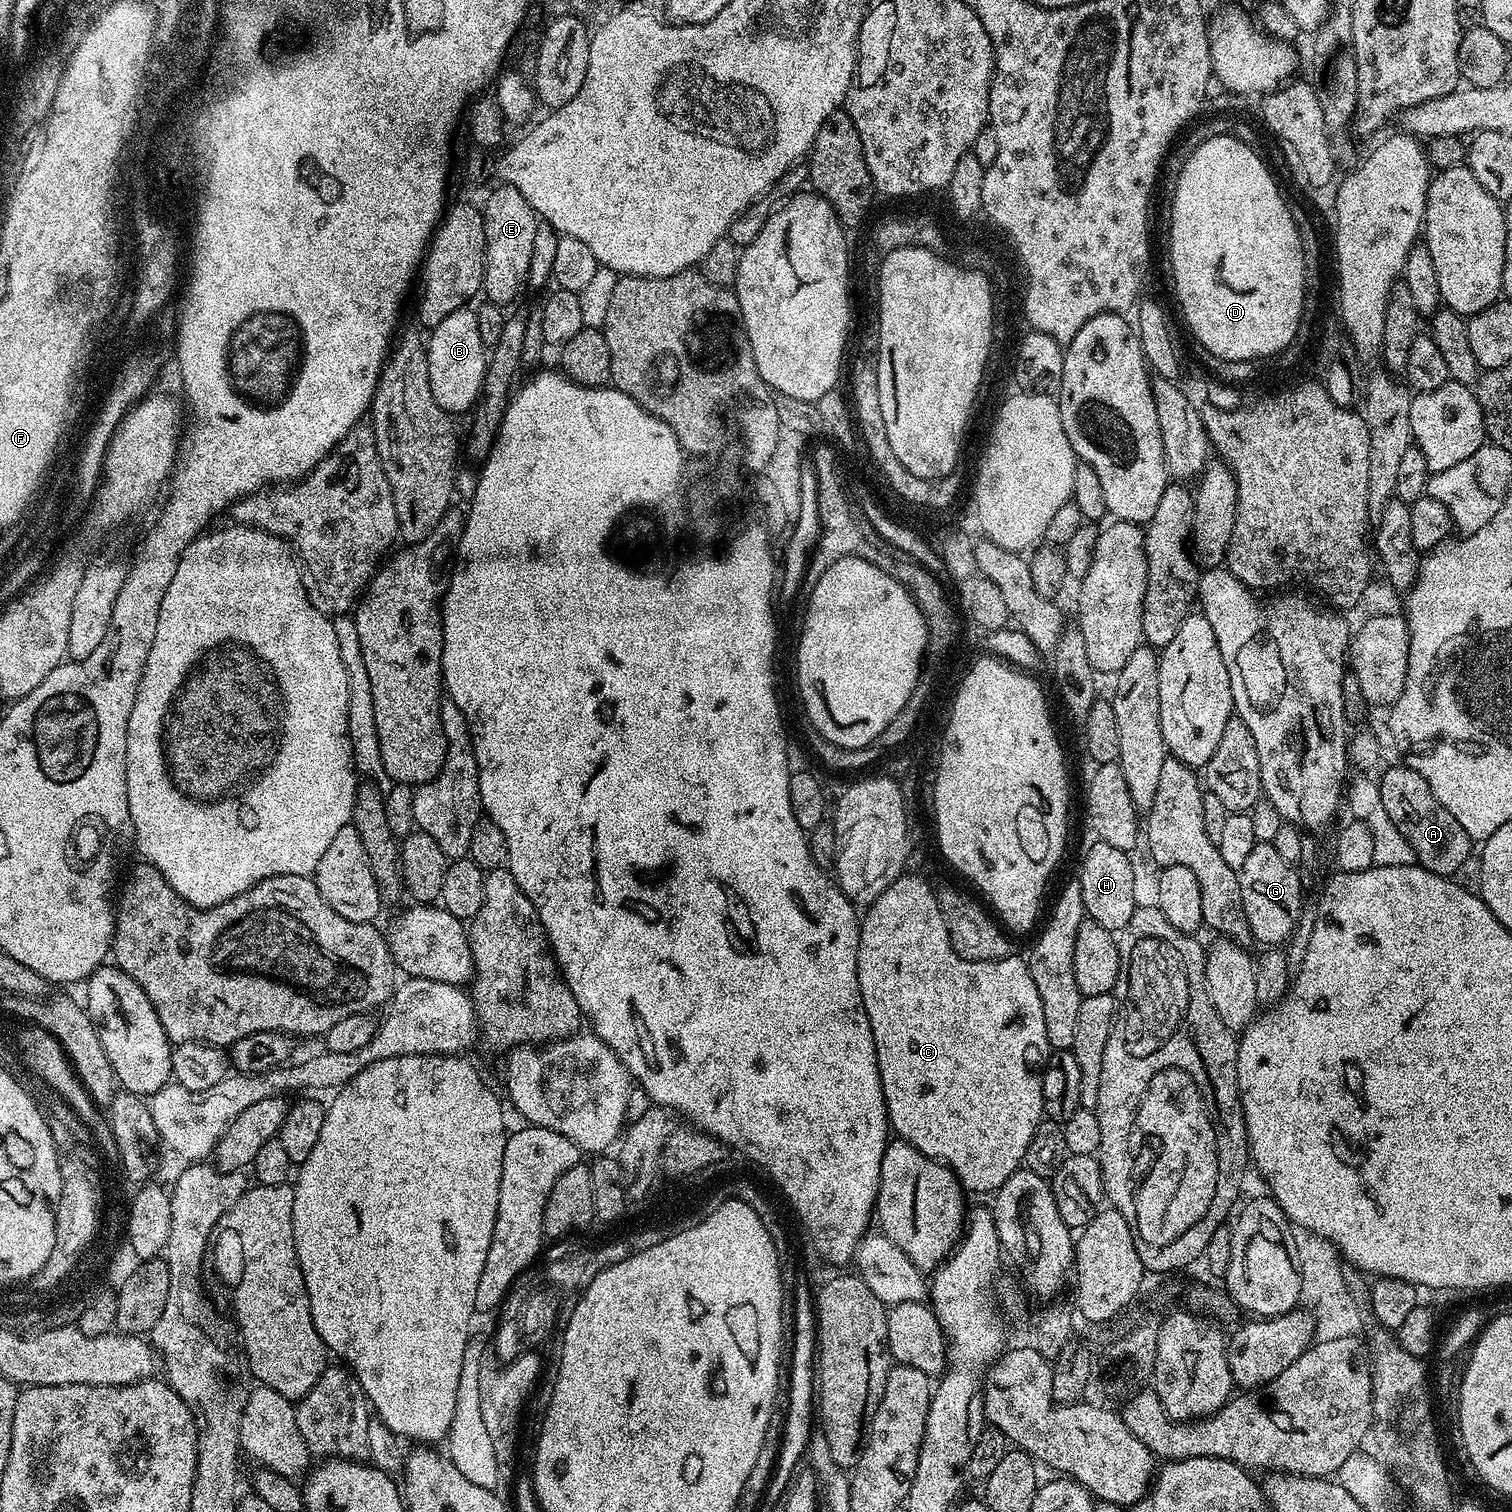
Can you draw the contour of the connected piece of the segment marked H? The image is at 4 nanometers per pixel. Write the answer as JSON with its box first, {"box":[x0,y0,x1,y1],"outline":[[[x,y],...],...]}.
{"box":[1078,840,1138,934],"outline":[[[1096,840],[1089,846],[1088,853],[1080,864],[1078,879],[1087,919],[1098,922],[1098,926],[1106,926],[1106,930],[1113,934],[1119,933],[1128,925],[1138,907],[1136,872],[1132,869],[1132,858],[1129,853],[1118,850],[1118,846]]]}

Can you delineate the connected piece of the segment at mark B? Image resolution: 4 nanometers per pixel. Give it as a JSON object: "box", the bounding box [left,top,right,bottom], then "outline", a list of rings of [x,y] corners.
{"box":[426,307,488,414],"outline":[[[471,307],[454,310],[442,319],[426,336],[430,390],[434,390],[434,402],[449,414],[464,412],[473,407],[483,390],[484,372],[488,359],[486,345],[478,332],[478,318]]]}

